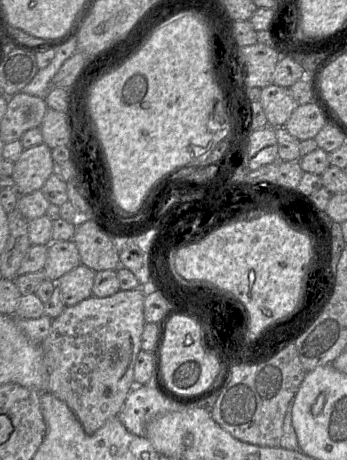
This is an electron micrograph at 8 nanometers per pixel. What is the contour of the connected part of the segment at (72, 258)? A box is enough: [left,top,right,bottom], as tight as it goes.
[42,240,81,282]

